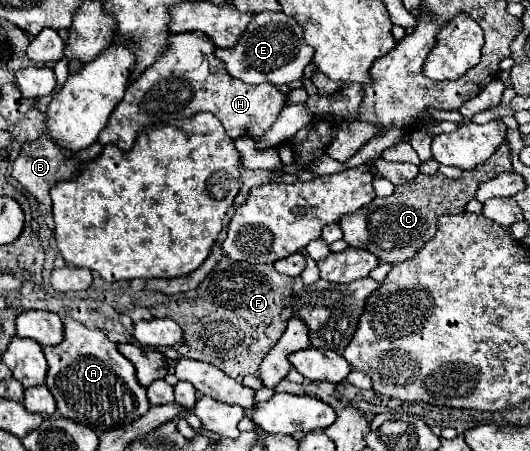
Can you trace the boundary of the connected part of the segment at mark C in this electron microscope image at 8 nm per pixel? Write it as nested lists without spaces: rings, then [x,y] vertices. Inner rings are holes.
[[[504,142],[484,164],[474,170],[466,170],[460,178],[452,180],[440,172],[426,176],[418,174],[412,182],[396,186],[394,194],[388,198],[374,198],[368,206],[362,206],[354,214],[346,214],[340,220],[344,240],[354,248],[366,248],[384,262],[402,262],[414,258],[414,254],[432,238],[438,226],[438,218],[444,214],[462,214],[466,204],[476,196],[476,190],[486,180],[494,178],[498,172],[512,172],[508,144]]]

